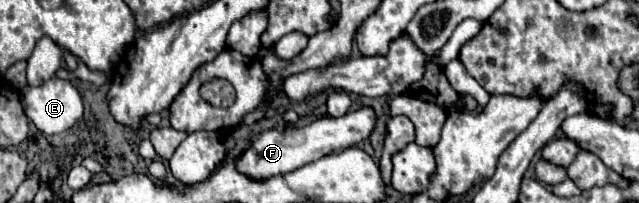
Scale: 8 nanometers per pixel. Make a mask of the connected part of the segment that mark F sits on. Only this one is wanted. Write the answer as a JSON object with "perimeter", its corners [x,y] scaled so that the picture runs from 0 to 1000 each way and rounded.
{"perimeter":[[[563,532],[557,552],[545,552],[532,581],[498,581],[495,601],[482,611],[482,621],[454,621],[448,640],[419,640],[419,650],[407,650],[394,680],[394,700],[382,729],[382,749],[372,768],[369,837],[401,897],[429,877],[429,867],[444,867],[451,847],[460,847],[466,828],[473,828],[476,808],[485,808],[504,768],[532,749],[538,729],[548,729],[560,700],[567,700],[570,680],[579,670],[582,631],[588,611],[588,571],[582,532]]]}

